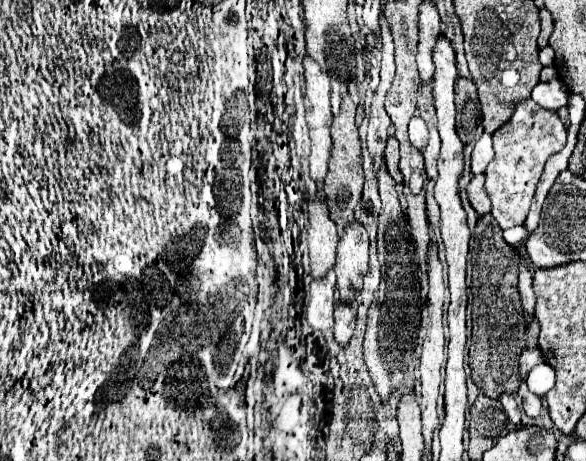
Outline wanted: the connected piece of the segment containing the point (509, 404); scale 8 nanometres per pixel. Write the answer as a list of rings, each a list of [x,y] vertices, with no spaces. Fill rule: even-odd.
[[[505,392],[505,394],[501,394],[501,396],[499,396],[499,400],[501,400],[503,410],[505,410],[505,414],[509,416],[509,420],[511,420],[513,424],[519,424],[519,420],[521,420],[521,412],[519,412],[519,406],[517,406],[515,396]]]

